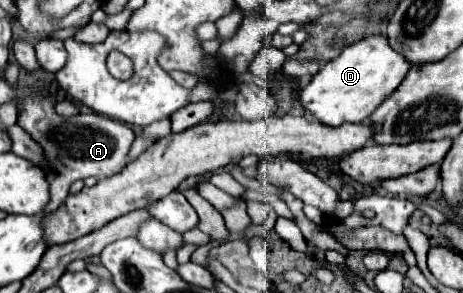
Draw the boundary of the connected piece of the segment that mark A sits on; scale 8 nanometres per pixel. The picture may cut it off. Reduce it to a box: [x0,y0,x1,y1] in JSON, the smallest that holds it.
[18,87,136,213]

